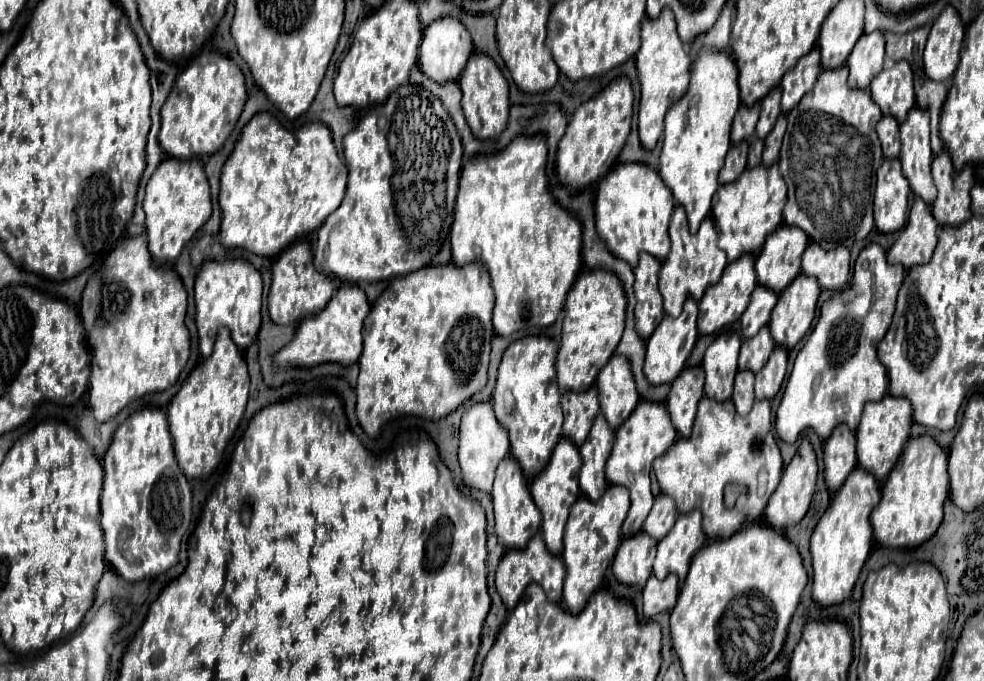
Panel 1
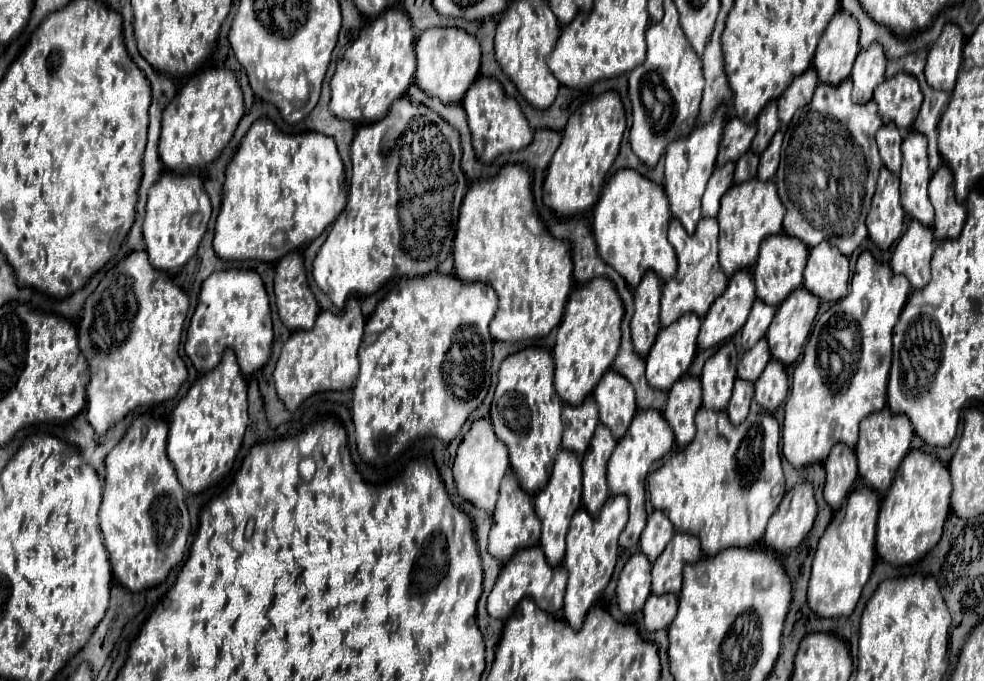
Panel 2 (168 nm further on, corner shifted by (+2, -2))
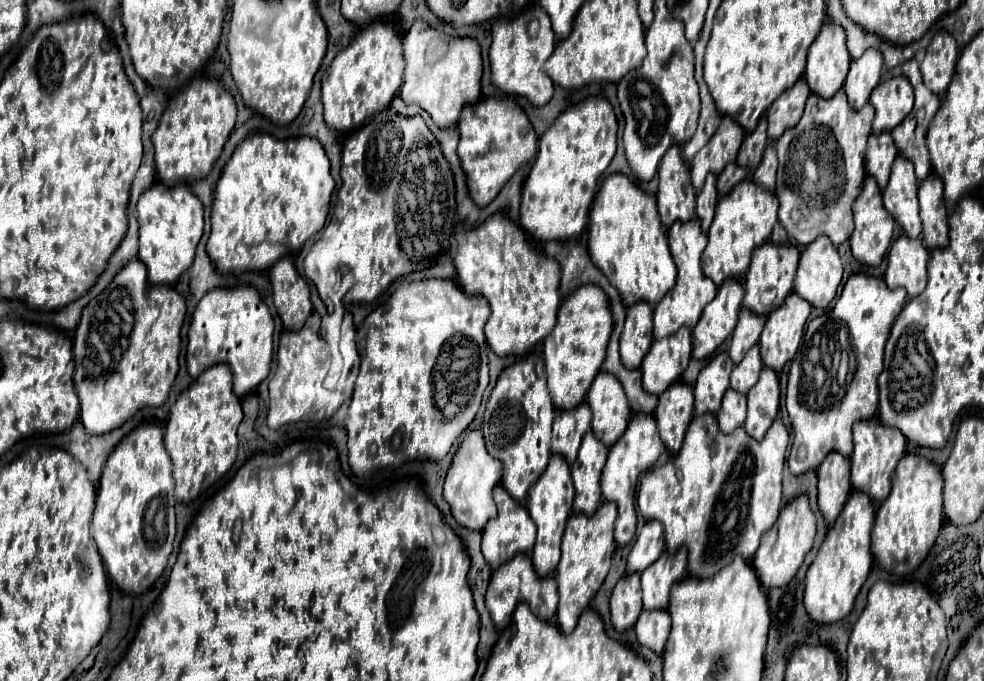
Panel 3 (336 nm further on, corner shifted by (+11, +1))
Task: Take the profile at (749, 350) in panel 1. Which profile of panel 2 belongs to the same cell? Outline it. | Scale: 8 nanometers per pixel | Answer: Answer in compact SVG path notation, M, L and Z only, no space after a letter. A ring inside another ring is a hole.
M761 339L761 341L757 341L757 345L755 345L751 351L747 351L747 353L741 357L741 361L739 361L739 365L737 365L737 375L739 375L741 379L745 379L745 381L755 383L769 361L771 361L771 355L769 355L767 341Z

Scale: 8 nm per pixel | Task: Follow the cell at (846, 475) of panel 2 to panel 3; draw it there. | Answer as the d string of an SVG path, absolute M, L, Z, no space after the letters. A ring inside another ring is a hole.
M830 452L820 464L818 472L818 506L828 526L838 518L850 494L850 460L840 452Z

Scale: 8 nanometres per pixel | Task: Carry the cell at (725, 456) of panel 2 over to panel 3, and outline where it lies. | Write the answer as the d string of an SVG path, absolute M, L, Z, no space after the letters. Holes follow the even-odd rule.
M708 412L692 418L684 444L674 462L668 462L664 470L650 470L640 476L638 508L646 520L660 518L660 522L664 524L668 552L676 552L676 548L680 546L688 548L690 576L710 578L712 574L716 574L716 570L732 562L734 556L744 556L746 560L754 558L762 534L774 526L782 508L782 466L788 450L788 440L788 430L780 422L780 418L772 422L762 440L756 440L746 432L744 426L736 428L732 434L720 432L716 416Z

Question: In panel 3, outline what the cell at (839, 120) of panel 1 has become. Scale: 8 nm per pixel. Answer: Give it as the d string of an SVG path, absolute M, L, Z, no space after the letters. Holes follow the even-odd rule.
M842 88L828 100L810 94L800 122L774 142L778 150L778 220L798 246L806 246L822 234L826 234L834 246L850 238L854 230L852 204L866 178L864 150L866 138L872 132L872 120L874 108L870 104L862 110L850 108Z

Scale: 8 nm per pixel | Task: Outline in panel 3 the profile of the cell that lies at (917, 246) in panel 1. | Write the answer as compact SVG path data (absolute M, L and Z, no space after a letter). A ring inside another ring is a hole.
M900 234L888 254L888 268L884 280L890 288L904 286L908 290L908 298L920 294L926 286L926 264L930 252L924 246L922 238L908 238Z

